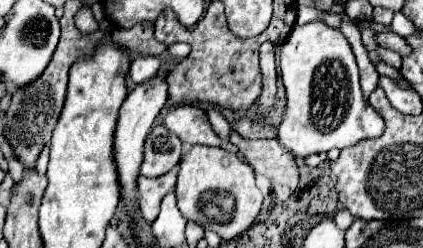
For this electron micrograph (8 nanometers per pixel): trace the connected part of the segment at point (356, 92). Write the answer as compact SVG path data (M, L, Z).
M323 21L295 25L279 47L279 61L287 91L287 107L279 125L279 143L287 151L307 157L311 153L343 149L361 139L383 135L385 121L363 99L355 55L341 31Z

